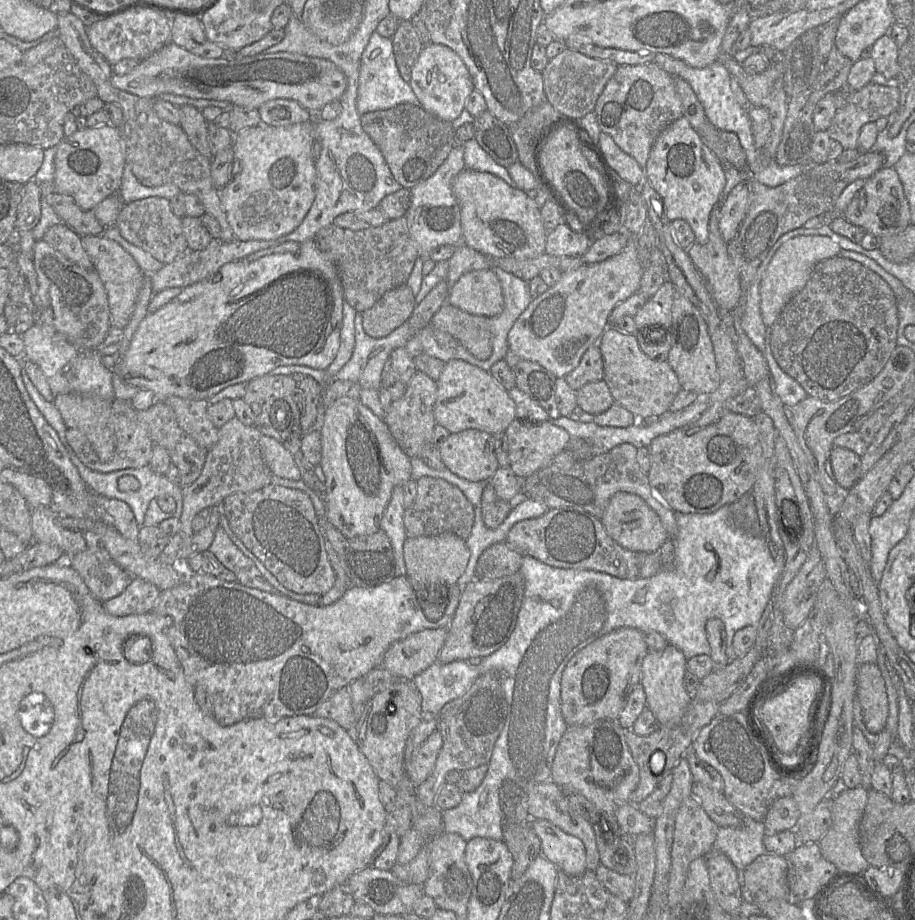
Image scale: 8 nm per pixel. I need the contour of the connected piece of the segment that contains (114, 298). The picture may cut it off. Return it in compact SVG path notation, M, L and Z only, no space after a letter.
M102 235L81 237L82 245L93 262L93 269L96 270L106 290L111 327L122 330L134 310L143 285L144 273L132 255L118 242Z

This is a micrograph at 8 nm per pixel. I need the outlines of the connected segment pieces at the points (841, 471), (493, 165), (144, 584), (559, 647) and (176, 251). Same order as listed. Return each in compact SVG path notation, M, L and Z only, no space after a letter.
M833 447L829 464L834 480L845 489L850 490L861 478L861 457L849 449Z
M472 138L463 144L465 169L478 172L491 173L504 180L510 187L517 188L516 183L510 177L507 168L496 163Z
M132 577L126 588L117 596L103 602L105 611L113 616L144 614L152 608L161 594L153 583L139 577Z
M729 505L708 514L675 512L675 567L660 570L647 578L622 579L592 569L559 568L531 555L523 555L519 571L525 579L525 593L515 628L508 640L484 657L450 663L436 661L412 679L421 695L423 716L436 717L446 703L464 695L473 682L486 672L493 672L497 676L507 703L505 722L494 744L485 777L474 791L462 793L459 805L442 811L444 833L459 834L467 842L474 837L503 840L504 814L499 799L503 782L510 780L523 788L527 784L551 780L556 749L567 728L561 712L562 672L573 655L599 637L623 627L642 632L655 631L678 648L688 660L696 655L710 655L705 625L709 619L717 618L723 622L726 632L726 655L729 661L736 658L732 646L734 634L743 627L757 626L780 578L780 571L766 540L730 525L729 512Z
M151 196L125 204L117 219L116 227L127 240L150 252L163 264L168 264L189 249L181 219L174 213L170 200Z

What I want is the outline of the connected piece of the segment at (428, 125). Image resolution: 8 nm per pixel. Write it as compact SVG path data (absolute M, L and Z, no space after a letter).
M401 103L386 110L361 115L363 130L381 151L395 180L411 189L430 178L455 146L455 129L426 112L420 105Z

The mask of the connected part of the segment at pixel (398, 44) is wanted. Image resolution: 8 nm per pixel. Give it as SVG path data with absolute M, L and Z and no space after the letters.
M410 20L399 21L391 40L399 73L409 83L412 67L425 45Z

